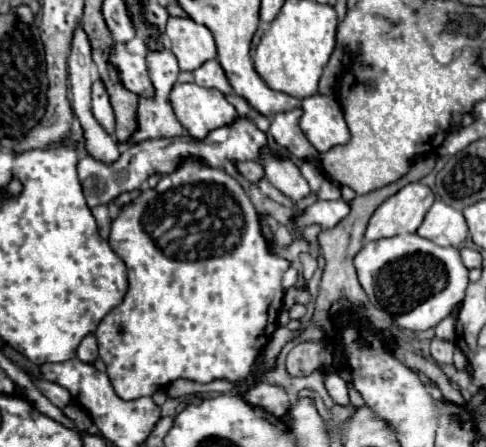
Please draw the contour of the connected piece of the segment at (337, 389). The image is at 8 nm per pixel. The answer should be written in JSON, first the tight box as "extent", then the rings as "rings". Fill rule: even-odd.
{"extent":[323,370,349,404],"rings":[[[331,370],[329,372],[325,372],[323,374],[325,376],[325,388],[327,388],[327,392],[329,392],[329,396],[337,402],[337,404],[349,404],[349,396],[347,396],[347,386],[345,386],[345,382],[337,376],[337,374],[333,374]]]}

